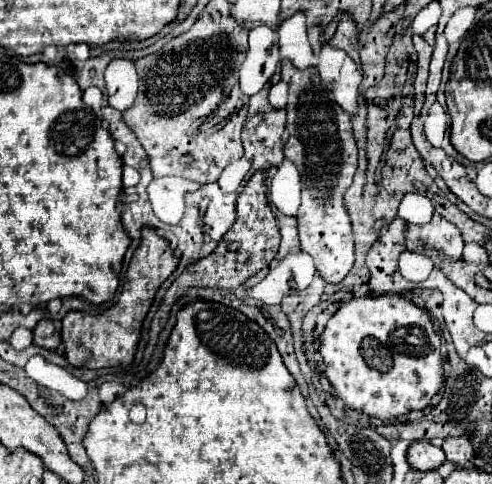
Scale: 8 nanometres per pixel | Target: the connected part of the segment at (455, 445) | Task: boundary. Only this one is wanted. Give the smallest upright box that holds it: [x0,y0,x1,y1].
[442,429,474,465]

